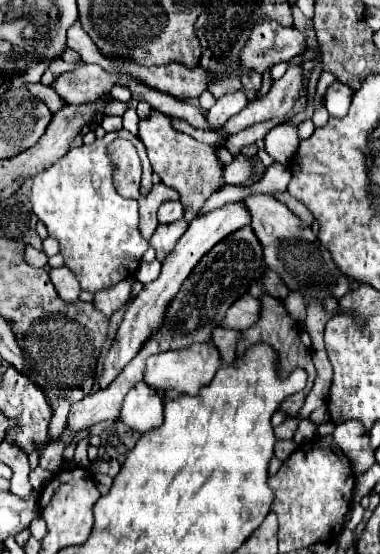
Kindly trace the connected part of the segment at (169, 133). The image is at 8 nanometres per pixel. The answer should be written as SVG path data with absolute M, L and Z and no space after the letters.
M152 112L152 116L148 120L140 120L138 138L144 142L144 146L148 150L148 158L152 162L154 172L160 176L160 180L166 186L178 190L180 202L190 208L184 216L190 222L196 216L198 208L202 208L202 204L208 200L208 196L212 192L216 192L220 186L224 186L222 164L216 158L218 146L202 144L188 134L174 132L170 126L170 118L160 112Z

